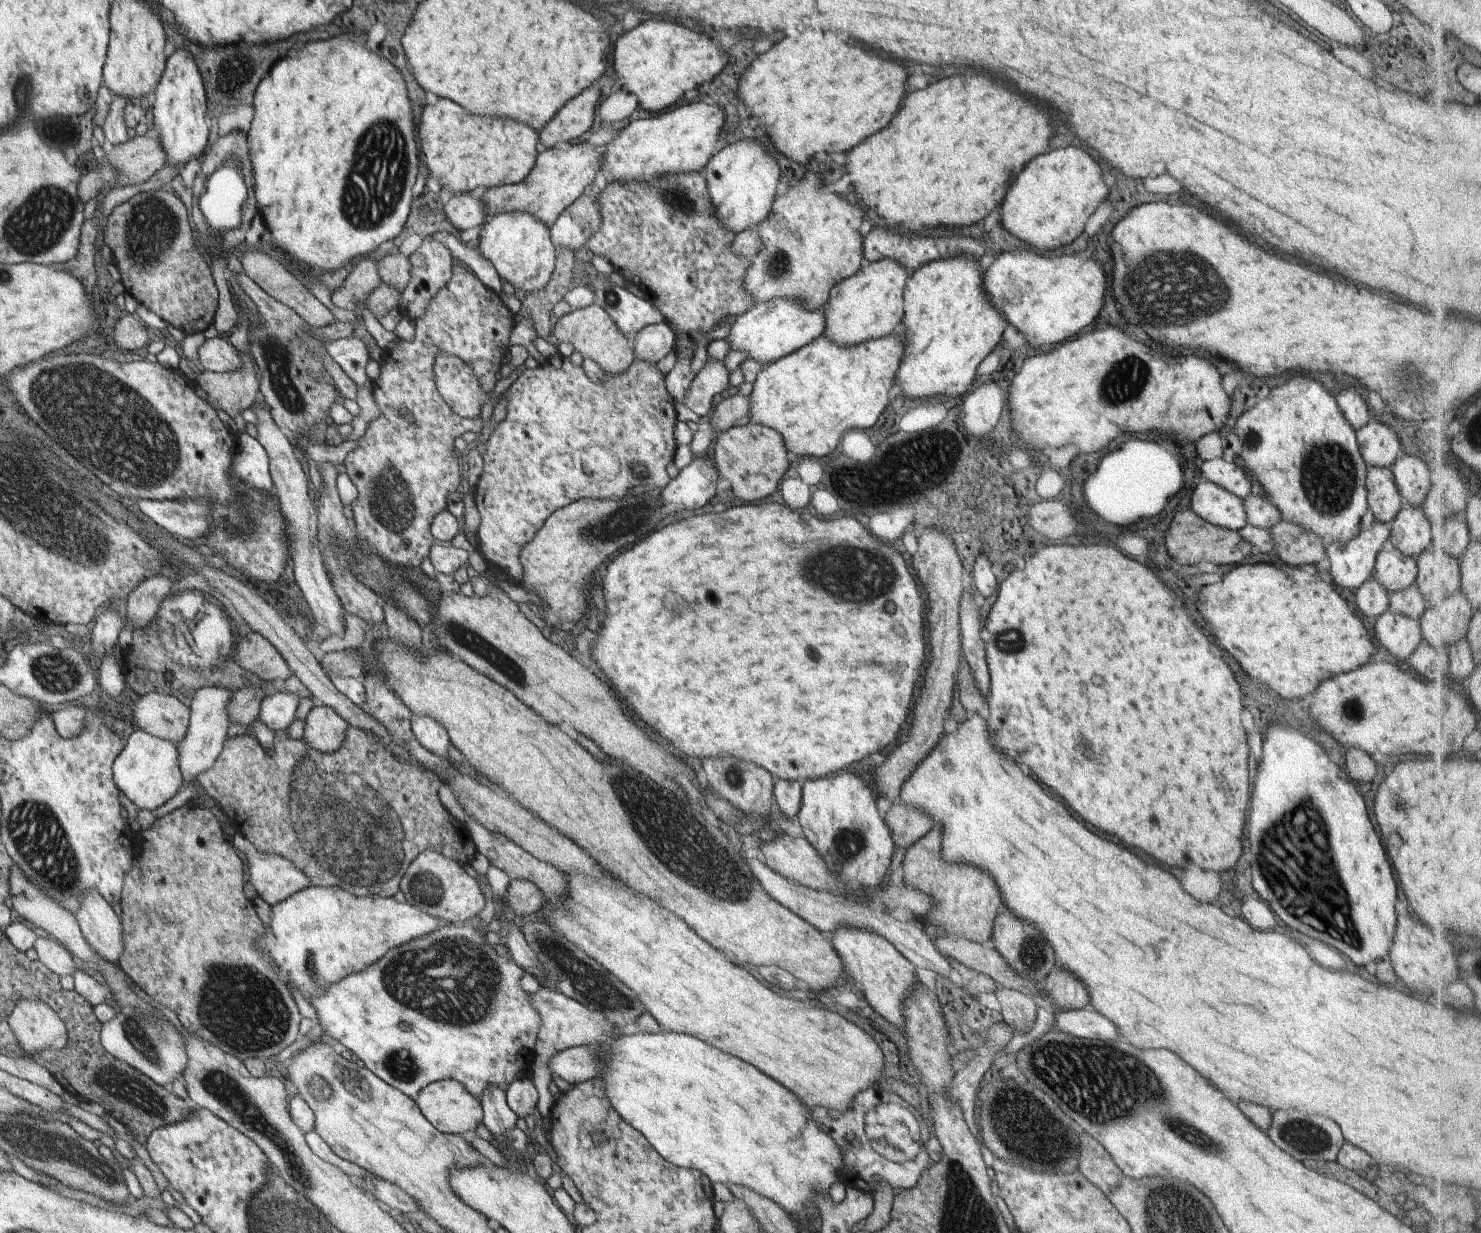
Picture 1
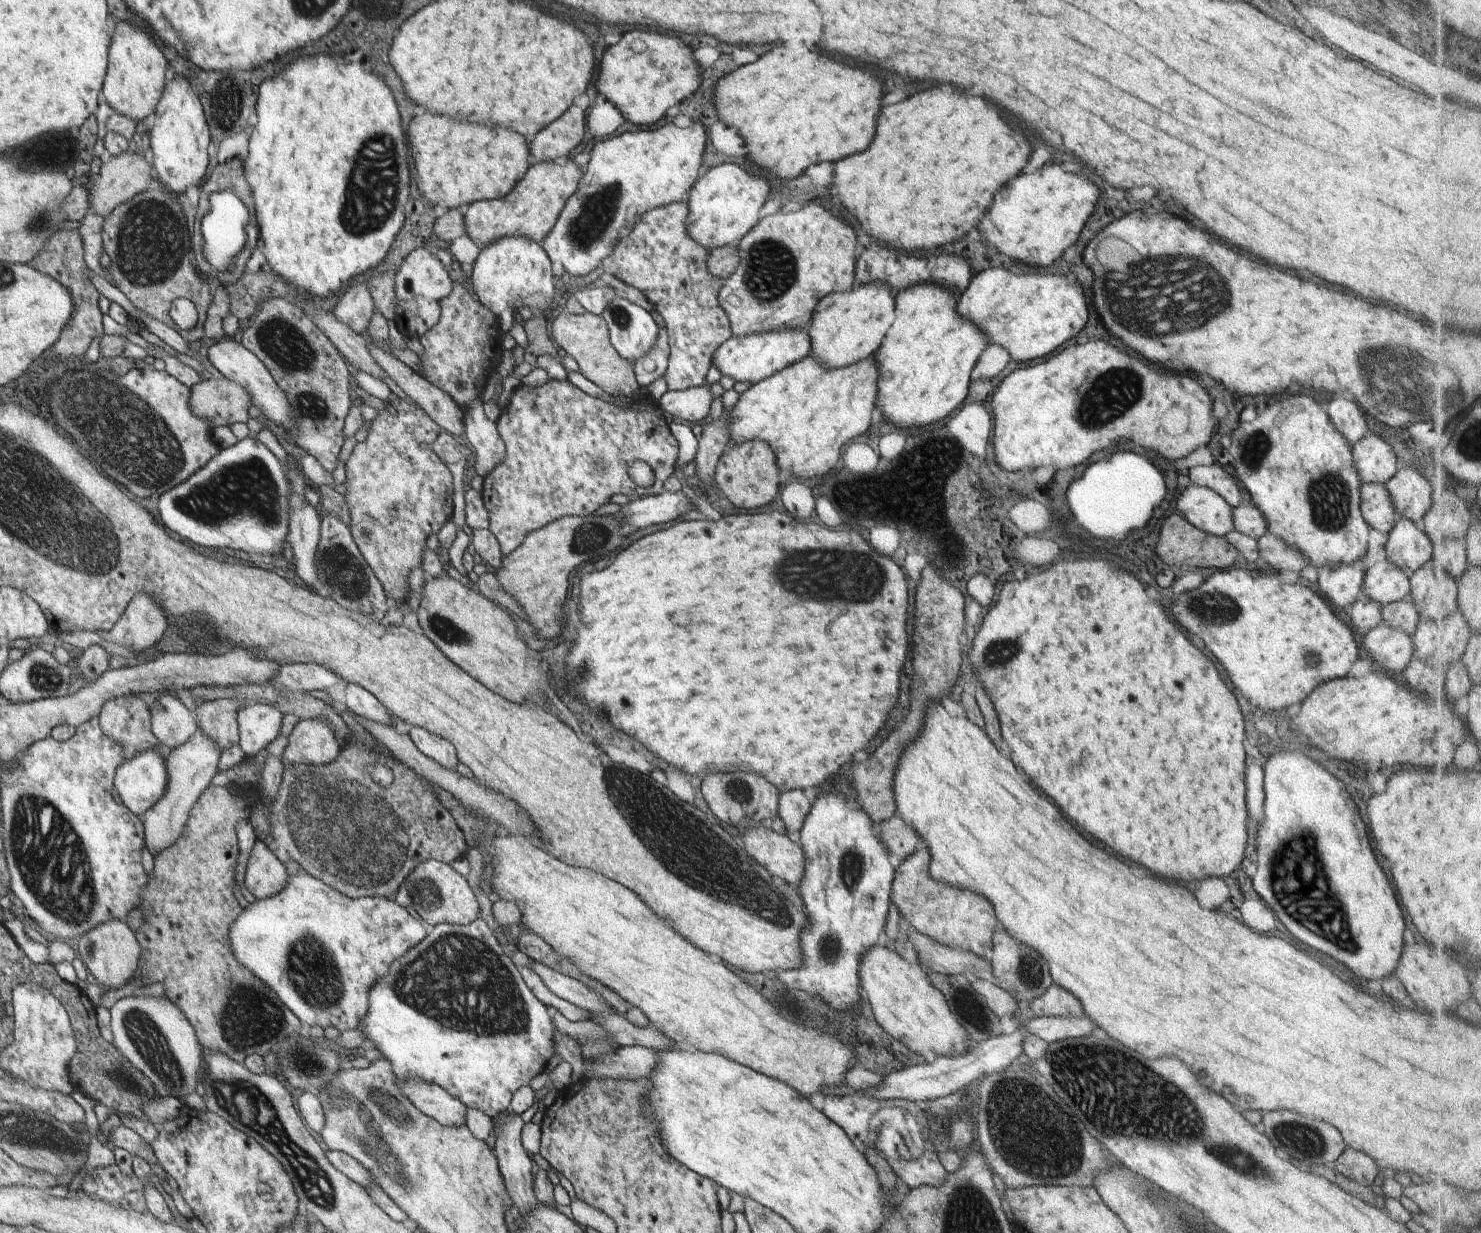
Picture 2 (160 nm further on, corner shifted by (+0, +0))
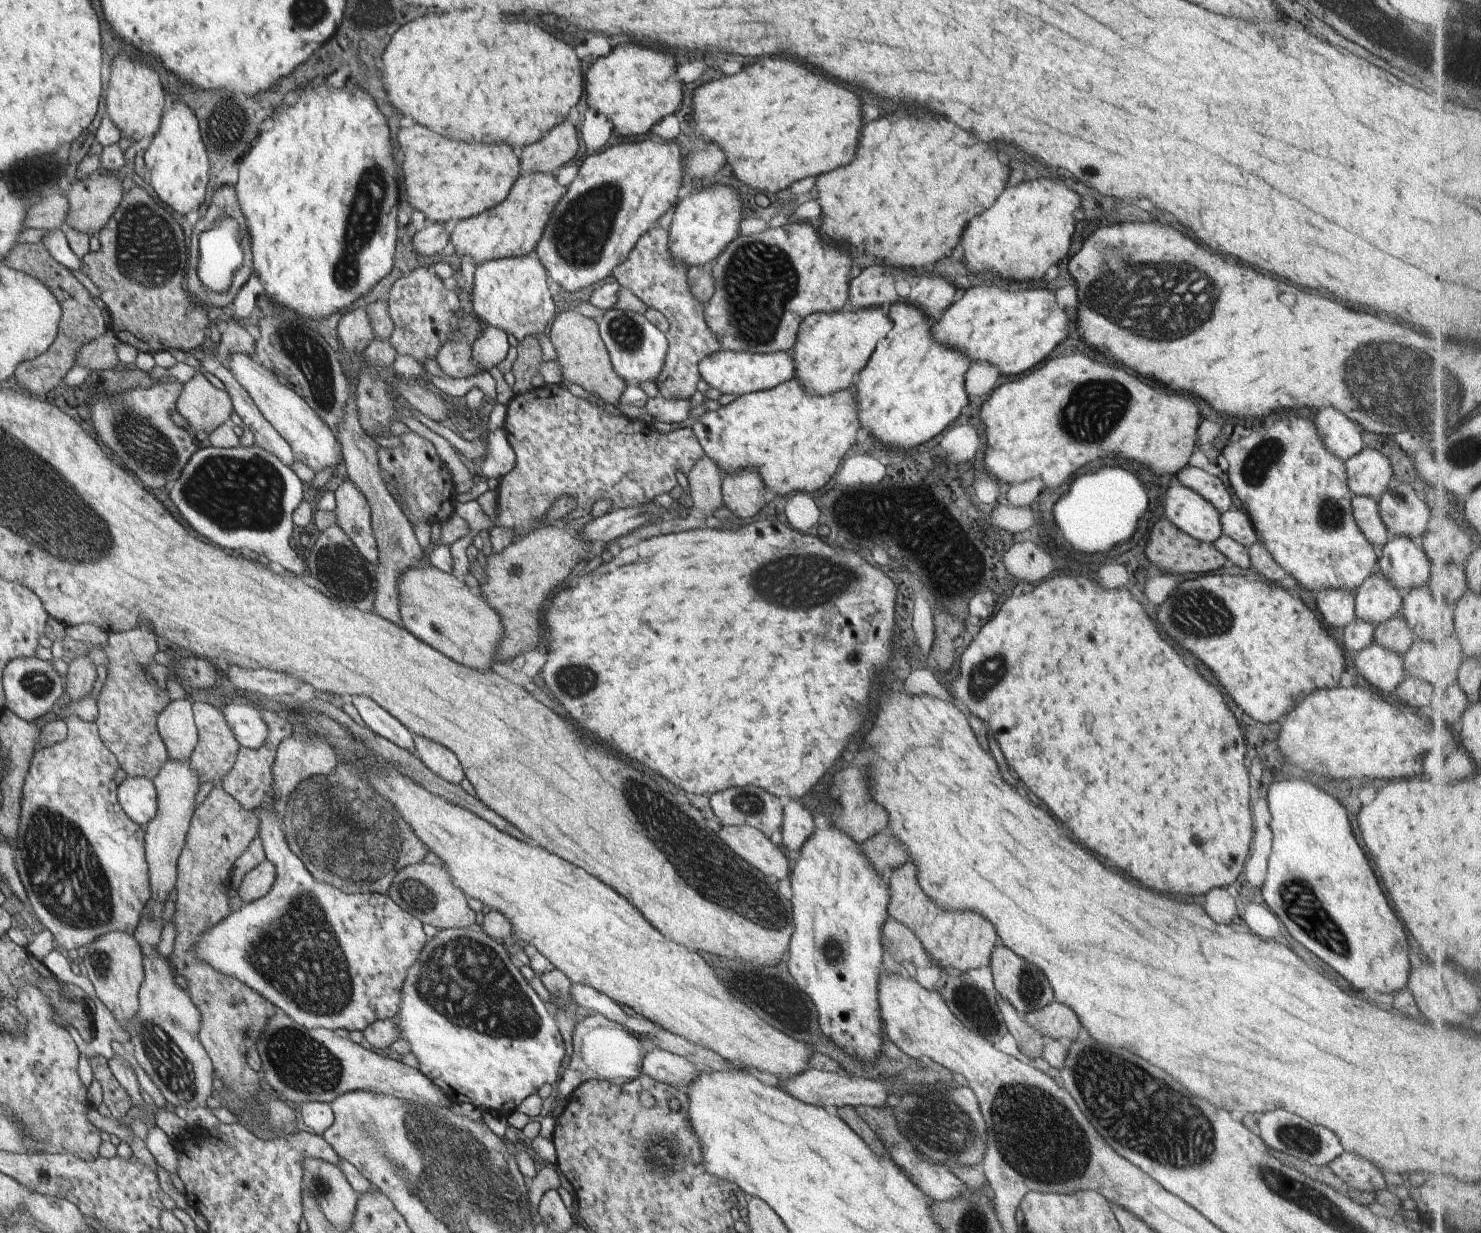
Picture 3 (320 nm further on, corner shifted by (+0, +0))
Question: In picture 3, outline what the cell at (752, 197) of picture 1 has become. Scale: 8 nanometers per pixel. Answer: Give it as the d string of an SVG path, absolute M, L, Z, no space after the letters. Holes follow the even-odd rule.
M721 183L681 200L669 226L669 251L673 260L688 270L709 267L726 245L738 238L740 221L744 219L743 211L736 190Z

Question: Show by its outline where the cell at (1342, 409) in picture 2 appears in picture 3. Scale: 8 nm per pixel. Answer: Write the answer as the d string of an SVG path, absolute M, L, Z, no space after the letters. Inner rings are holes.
M1334 407L1320 409L1313 423L1315 424L1323 445L1341 461L1346 462L1364 448L1362 438L1360 437L1362 428L1355 422L1352 422L1343 412L1336 410Z

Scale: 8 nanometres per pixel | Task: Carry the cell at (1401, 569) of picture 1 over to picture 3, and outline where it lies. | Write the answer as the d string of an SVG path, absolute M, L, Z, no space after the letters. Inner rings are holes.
M1381 573L1370 575L1355 590L1355 613L1360 620L1378 626L1400 616L1402 593Z

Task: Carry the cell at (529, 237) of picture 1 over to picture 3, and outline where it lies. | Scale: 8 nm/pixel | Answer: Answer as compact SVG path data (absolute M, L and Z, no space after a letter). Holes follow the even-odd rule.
M529 254L485 262L476 266L475 286L470 298L473 312L486 327L500 328L518 341L536 337L543 350L543 360L554 361L555 350L546 336L546 328L557 315L557 308L548 292L546 271L539 258L531 258Z

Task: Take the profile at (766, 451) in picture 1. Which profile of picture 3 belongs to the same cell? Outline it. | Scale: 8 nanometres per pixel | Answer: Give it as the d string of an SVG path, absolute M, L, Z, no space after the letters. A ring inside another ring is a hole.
M754 469L725 474L721 484L723 504L738 518L752 518L765 506L767 489Z

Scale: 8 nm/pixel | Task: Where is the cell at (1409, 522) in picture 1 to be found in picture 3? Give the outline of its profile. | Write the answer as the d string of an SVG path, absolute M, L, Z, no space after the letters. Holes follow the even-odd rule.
M1402 536L1389 539L1378 564L1381 573L1402 594L1429 582L1432 564L1420 541Z

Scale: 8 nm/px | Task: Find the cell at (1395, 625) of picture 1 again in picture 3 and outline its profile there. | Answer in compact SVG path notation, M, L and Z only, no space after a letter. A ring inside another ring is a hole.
M1376 642L1363 648L1354 659L1356 670L1368 686L1392 696L1405 679L1403 657Z

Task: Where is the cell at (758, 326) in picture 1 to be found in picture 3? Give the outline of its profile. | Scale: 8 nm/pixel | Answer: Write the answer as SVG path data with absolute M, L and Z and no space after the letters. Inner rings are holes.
M718 350L700 361L699 371L701 379L712 388L737 397L774 388L795 376L792 353L786 351L752 354Z

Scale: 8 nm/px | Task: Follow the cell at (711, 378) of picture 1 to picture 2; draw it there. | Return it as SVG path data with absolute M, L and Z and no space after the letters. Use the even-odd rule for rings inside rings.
M711 386L690 387L681 391L666 391L658 402L658 406L670 414L672 418L698 422L708 416L710 404L716 395L710 393Z

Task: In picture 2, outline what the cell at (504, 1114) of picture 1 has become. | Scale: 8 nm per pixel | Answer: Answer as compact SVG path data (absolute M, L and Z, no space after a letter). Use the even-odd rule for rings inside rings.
M521 1115L512 1116L510 1121L504 1122L498 1129L494 1128L493 1134L496 1134L494 1150L498 1155L500 1172L506 1188L508 1188L509 1197L522 1213L528 1215L537 1208L538 1201L533 1190L535 1179L532 1177L532 1168L534 1168L534 1164L532 1164L532 1160L521 1141L521 1132L524 1125Z

